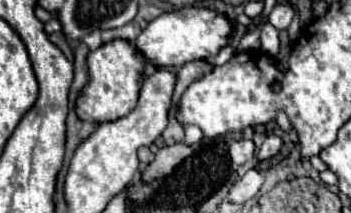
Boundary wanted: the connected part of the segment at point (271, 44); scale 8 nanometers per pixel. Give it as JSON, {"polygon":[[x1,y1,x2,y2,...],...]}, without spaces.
{"polygon":[[271,23,261,25,261,47,269,55,277,55,277,41,279,41,279,31]]}

